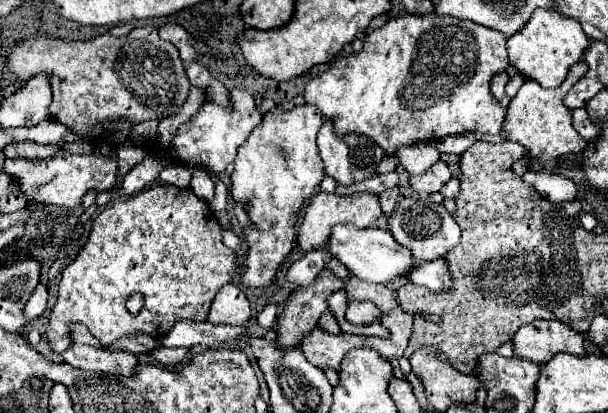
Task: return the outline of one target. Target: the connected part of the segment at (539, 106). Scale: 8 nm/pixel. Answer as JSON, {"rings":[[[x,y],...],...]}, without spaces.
{"rings":[[[578,62],[574,64],[574,68],[570,68],[566,80],[562,82],[562,86],[554,88],[554,90],[546,90],[542,88],[536,80],[526,80],[522,84],[522,88],[518,90],[518,94],[512,98],[510,106],[508,106],[508,116],[504,120],[504,128],[502,128],[502,136],[506,140],[518,142],[526,148],[528,156],[534,160],[550,160],[550,158],[560,158],[566,152],[574,152],[580,154],[588,142],[574,130],[572,126],[572,112],[564,106],[564,96],[566,92],[576,84],[578,78],[582,78],[588,72],[588,64],[586,62]]]}

